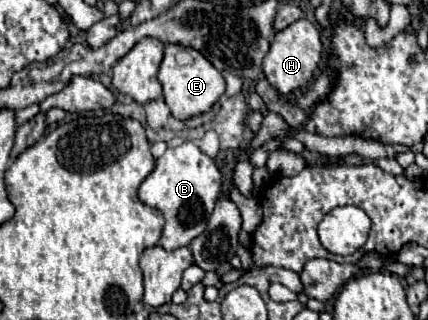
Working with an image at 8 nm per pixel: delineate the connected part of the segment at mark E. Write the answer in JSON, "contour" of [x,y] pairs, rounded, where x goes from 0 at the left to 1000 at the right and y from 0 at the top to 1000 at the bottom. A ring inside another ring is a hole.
{"contour":[[[388,141],[383,191],[369,222],[369,253],[383,272],[388,328],[397,334],[402,359],[421,378],[486,353],[523,291],[519,228],[477,172],[463,172],[463,159],[444,159],[439,147],[416,141]]]}

